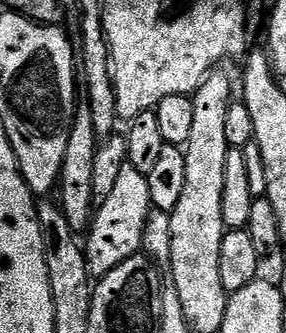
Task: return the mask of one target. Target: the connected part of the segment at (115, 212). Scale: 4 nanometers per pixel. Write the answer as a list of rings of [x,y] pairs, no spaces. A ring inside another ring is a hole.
[[[132,165],[121,167],[121,175],[116,180],[109,199],[98,202],[95,216],[91,218],[91,228],[85,235],[87,269],[92,278],[109,275],[113,267],[121,267],[125,259],[136,256],[143,249],[145,227],[152,211],[147,174],[137,171],[137,167]]]

